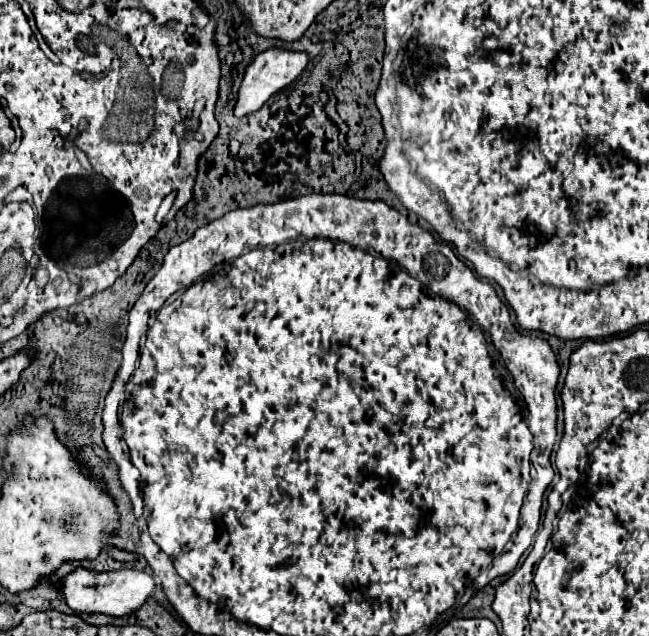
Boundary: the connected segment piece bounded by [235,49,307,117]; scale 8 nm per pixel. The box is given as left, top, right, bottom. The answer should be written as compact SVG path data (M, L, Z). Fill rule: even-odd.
M269 49L259 53L253 63L245 69L239 93L237 93L237 105L235 105L235 117L245 117L263 107L263 103L283 87L295 81L295 77L305 69L307 65L307 55L305 53L295 53L295 51L285 51L285 49Z

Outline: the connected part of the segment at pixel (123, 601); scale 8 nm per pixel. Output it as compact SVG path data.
M75 569L63 585L63 595L65 601L71 609L81 611L81 613L101 613L109 617L125 617L133 615L139 611L145 601L153 595L155 589L155 579L143 571L133 571L133 569L119 569L119 571L109 571L109 573L95 573L89 569Z

